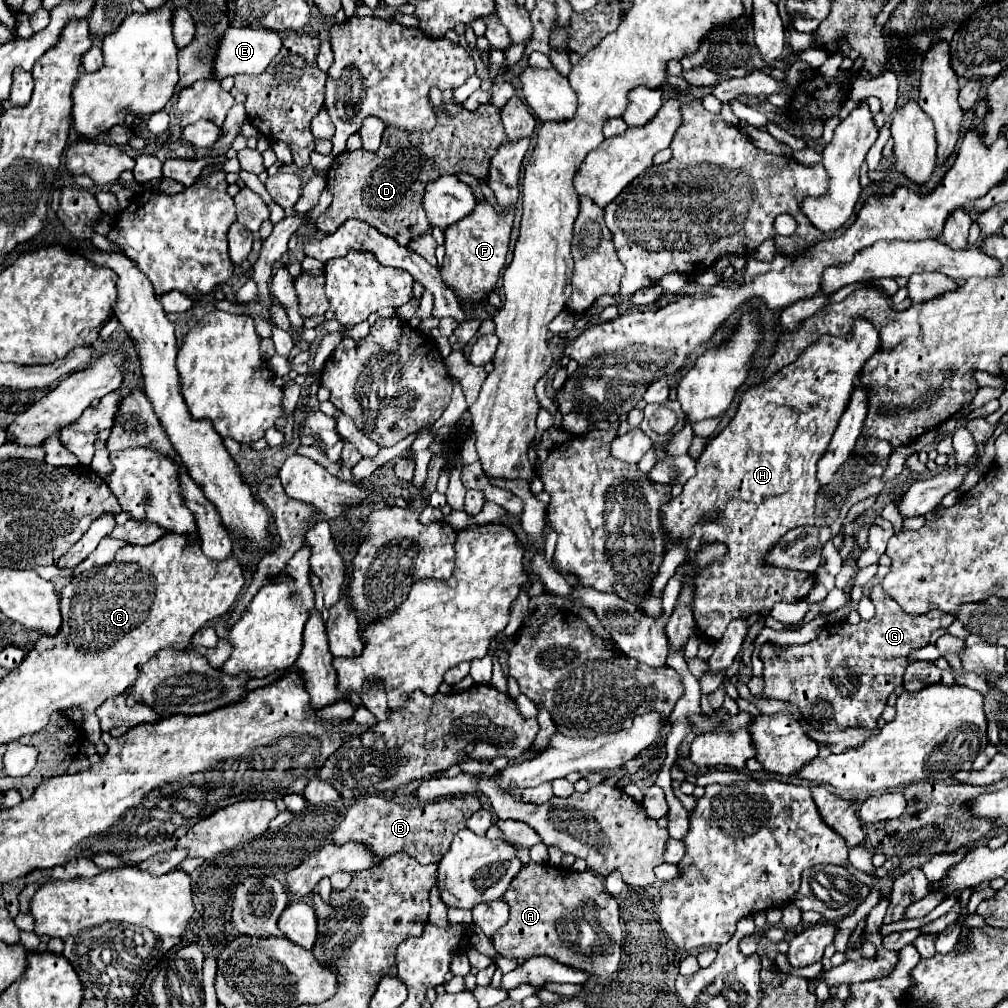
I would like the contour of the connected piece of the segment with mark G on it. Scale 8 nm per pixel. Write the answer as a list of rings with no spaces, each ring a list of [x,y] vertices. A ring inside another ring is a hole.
[[[879,584],[871,588],[871,602],[875,604],[875,616],[869,622],[855,626],[849,622],[829,624],[815,640],[803,646],[789,646],[781,654],[777,654],[771,644],[763,644],[759,652],[765,680],[763,696],[795,704],[801,716],[823,732],[845,728],[871,730],[873,720],[879,720],[885,708],[887,696],[903,684],[911,650],[927,646],[935,630],[945,630],[955,620],[951,614],[941,612],[907,618]],[[845,670],[851,674],[843,674]]]

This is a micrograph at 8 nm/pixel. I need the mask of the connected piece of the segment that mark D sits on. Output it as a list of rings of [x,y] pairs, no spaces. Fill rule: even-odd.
[[[445,104],[443,108],[433,108],[437,124],[431,132],[387,128],[377,152],[361,148],[357,152],[339,154],[329,168],[327,180],[333,202],[317,218],[315,226],[321,232],[333,234],[345,220],[357,218],[377,228],[381,234],[395,238],[401,246],[407,246],[413,238],[425,234],[429,230],[429,220],[421,206],[425,182],[439,178],[441,174],[457,172],[471,172],[475,178],[485,178],[489,174],[489,160],[497,152],[499,142],[507,140],[495,106],[483,104],[475,112],[455,104]],[[443,108],[449,116],[443,114]]]

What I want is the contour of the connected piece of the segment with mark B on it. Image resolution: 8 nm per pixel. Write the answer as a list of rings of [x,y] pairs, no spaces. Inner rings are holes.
[[[369,796],[369,798],[355,800],[345,820],[333,832],[333,842],[339,846],[345,842],[363,844],[375,854],[377,860],[383,860],[397,852],[405,852],[411,858],[415,858],[419,864],[439,862],[445,850],[449,850],[453,836],[465,828],[465,822],[479,808],[481,808],[481,802],[477,796],[441,798],[437,802],[415,806],[415,808],[395,804],[383,796]]]

